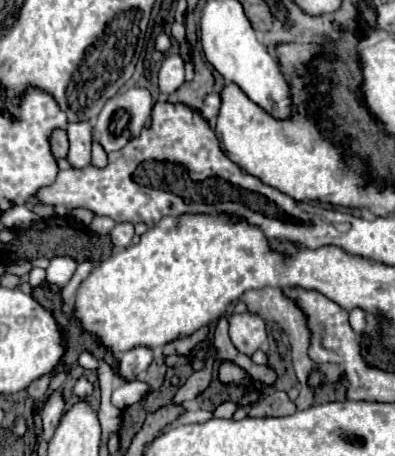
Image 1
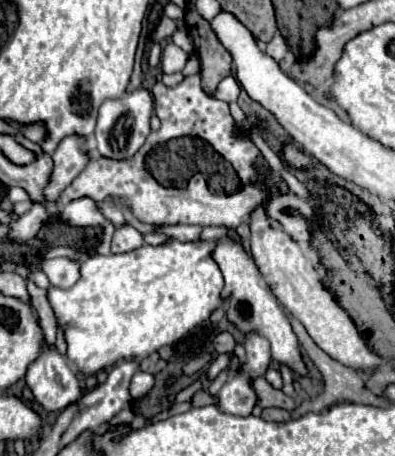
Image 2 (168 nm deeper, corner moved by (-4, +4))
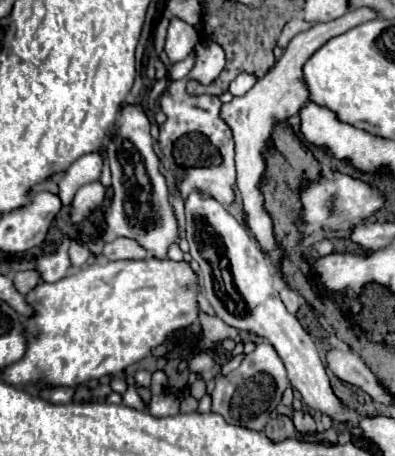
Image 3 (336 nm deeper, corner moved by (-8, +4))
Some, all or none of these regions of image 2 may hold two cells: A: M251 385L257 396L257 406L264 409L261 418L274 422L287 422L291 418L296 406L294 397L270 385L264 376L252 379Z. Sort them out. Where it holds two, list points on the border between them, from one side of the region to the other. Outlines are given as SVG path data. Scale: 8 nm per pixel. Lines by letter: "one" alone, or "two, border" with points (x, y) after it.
A: two, border (263, 408), (276, 406), (290, 411)

